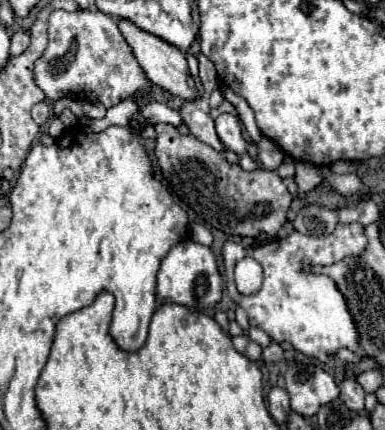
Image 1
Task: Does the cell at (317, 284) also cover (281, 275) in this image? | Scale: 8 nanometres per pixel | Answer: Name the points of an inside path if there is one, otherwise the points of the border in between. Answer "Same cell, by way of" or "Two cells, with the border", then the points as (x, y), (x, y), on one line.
Same cell, by way of (300, 284)

